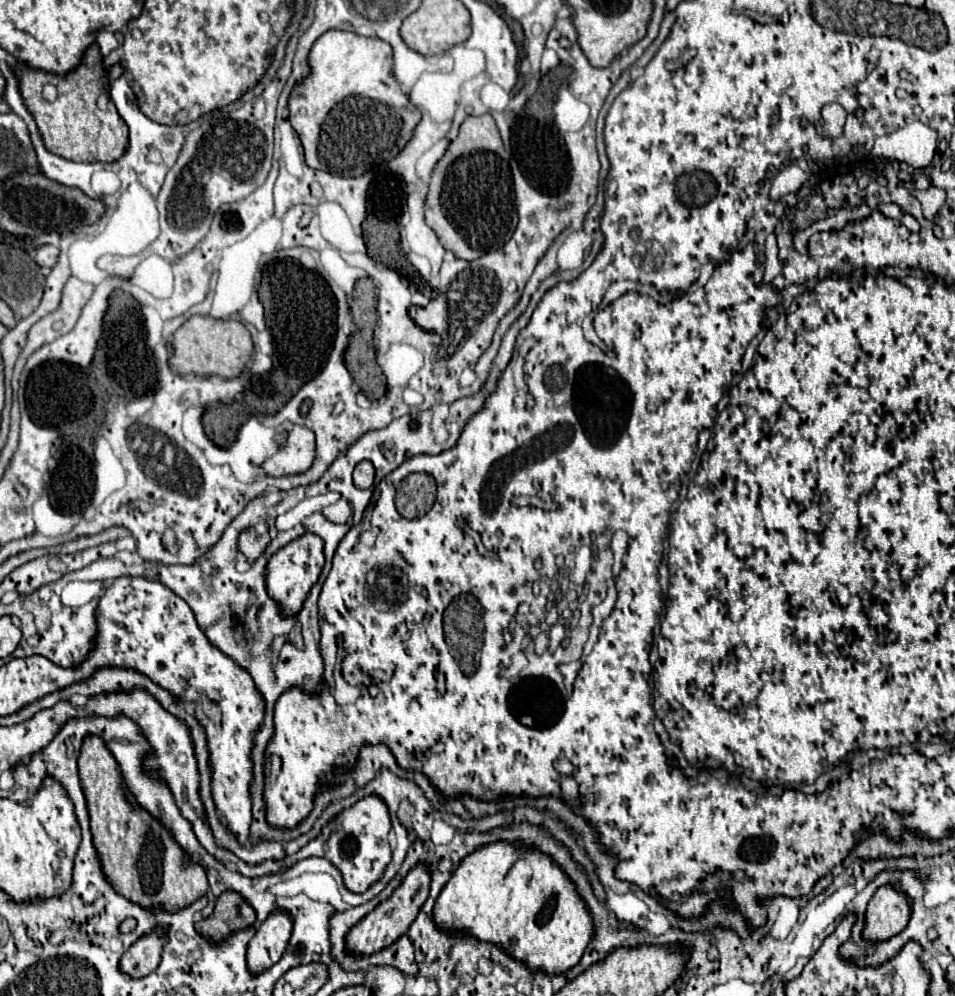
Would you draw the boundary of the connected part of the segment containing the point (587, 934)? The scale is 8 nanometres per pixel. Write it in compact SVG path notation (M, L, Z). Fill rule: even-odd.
M508 843L480 847L462 859L460 867L438 895L434 905L434 923L442 925L442 929L474 933L478 941L490 941L492 945L506 949L506 955L516 961L526 961L530 969L546 969L550 977L554 977L554 973L566 973L578 965L592 937L592 917L564 871L554 865L550 857L534 849L514 849Z

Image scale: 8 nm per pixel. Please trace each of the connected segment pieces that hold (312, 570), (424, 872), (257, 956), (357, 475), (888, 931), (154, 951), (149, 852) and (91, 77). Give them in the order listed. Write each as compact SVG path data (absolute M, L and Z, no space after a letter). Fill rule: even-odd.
M306 533L294 539L286 547L282 547L276 555L272 555L268 561L268 567L266 567L268 595L280 603L286 615L298 613L310 587L318 581L322 567L324 567L324 541L314 533Z
M418 865L406 875L402 885L392 893L390 899L380 903L372 913L368 913L358 925L350 929L350 933L346 935L346 951L360 957L368 957L382 951L386 945L392 945L394 941L398 941L414 923L422 903L428 897L428 889L430 889L430 873L426 865Z
M274 911L256 931L252 941L248 943L248 969L258 975L270 969L270 965L278 963L292 933L292 919L284 911Z
M360 461L354 469L354 483L360 489L368 489L374 483L374 465L370 461Z
M890 885L880 887L868 903L862 937L866 941L886 941L906 927L908 917L908 899Z
M160 931L152 935L140 937L120 959L120 969L128 977L142 979L152 973L160 963L160 951L164 945L164 937Z
M88 735L84 739L78 769L90 815L92 841L98 859L102 861L102 873L110 885L114 885L114 891L128 901L142 905L142 909L166 909L168 913L176 913L204 897L208 889L204 869L186 863L184 851L174 843L162 823L138 807L120 777L114 757L100 737Z
M98 43L90 45L80 67L76 71L64 75L64 77L56 77L56 75L44 73L44 71L28 69L24 65L20 65L20 69L22 69L20 91L22 91L24 103L36 119L48 151L52 151L64 159L82 161L82 163L94 163L94 161L114 163L126 153L126 149L128 149L128 125L126 125L126 121L122 121L122 117L114 109L114 105L108 107L106 111L96 107L98 95L108 91L108 83L106 83L108 73L106 73L104 57L100 53ZM46 83L52 83L58 87L58 97L52 103L42 99L42 87Z

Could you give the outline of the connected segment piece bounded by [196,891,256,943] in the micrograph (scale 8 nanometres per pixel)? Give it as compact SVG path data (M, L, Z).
M224 891L216 901L214 913L196 923L196 931L210 943L222 943L232 931L248 929L254 925L254 921L256 915L252 907L238 893Z

